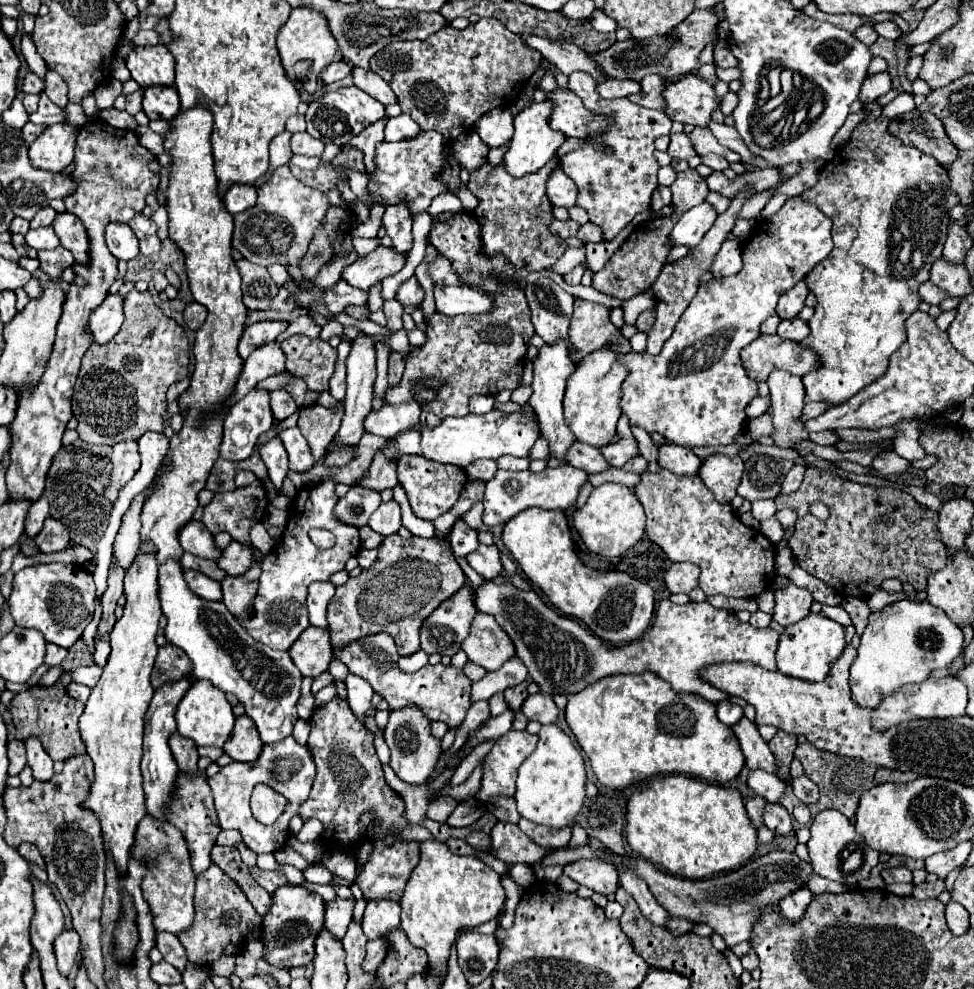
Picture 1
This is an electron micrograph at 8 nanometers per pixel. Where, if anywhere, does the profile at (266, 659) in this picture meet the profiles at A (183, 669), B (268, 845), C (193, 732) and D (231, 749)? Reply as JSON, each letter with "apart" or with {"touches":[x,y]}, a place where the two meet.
{"A":{"touches":[186,654]},"B":{"touches":[278,741]},"C":{"touches":[211,683]},"D":{"touches":[255,727]}}

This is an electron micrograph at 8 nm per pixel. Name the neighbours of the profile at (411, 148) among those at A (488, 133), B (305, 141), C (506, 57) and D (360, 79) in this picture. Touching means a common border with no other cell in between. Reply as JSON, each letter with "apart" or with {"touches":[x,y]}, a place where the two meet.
{"A":"apart","B":"apart","C":{"touches":[438,132]},"D":"apart"}

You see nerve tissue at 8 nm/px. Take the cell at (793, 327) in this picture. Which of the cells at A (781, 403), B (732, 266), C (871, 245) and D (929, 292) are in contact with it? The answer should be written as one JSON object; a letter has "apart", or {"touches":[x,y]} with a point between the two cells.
{"A":"apart","B":"apart","C":{"touches":[809,332]},"D":"apart"}

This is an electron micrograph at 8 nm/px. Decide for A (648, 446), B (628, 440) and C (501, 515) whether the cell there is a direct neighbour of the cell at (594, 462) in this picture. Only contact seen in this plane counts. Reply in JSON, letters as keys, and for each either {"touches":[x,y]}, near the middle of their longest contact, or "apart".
{"A":"apart","B":{"touches":[605,458]},"C":{"touches":[578,467]}}

